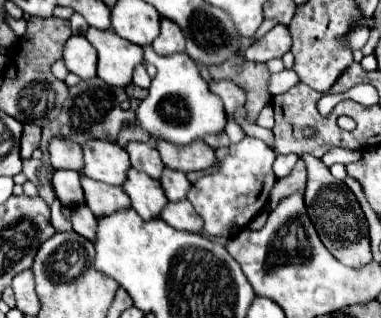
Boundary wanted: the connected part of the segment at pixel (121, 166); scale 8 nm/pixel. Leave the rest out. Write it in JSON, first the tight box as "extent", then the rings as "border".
{"extent":[82,140,130,186],"border":[[[90,140],[82,146],[84,152],[84,168],[82,174],[104,184],[122,186],[126,172],[130,168],[128,154],[116,142],[106,140]]]}

